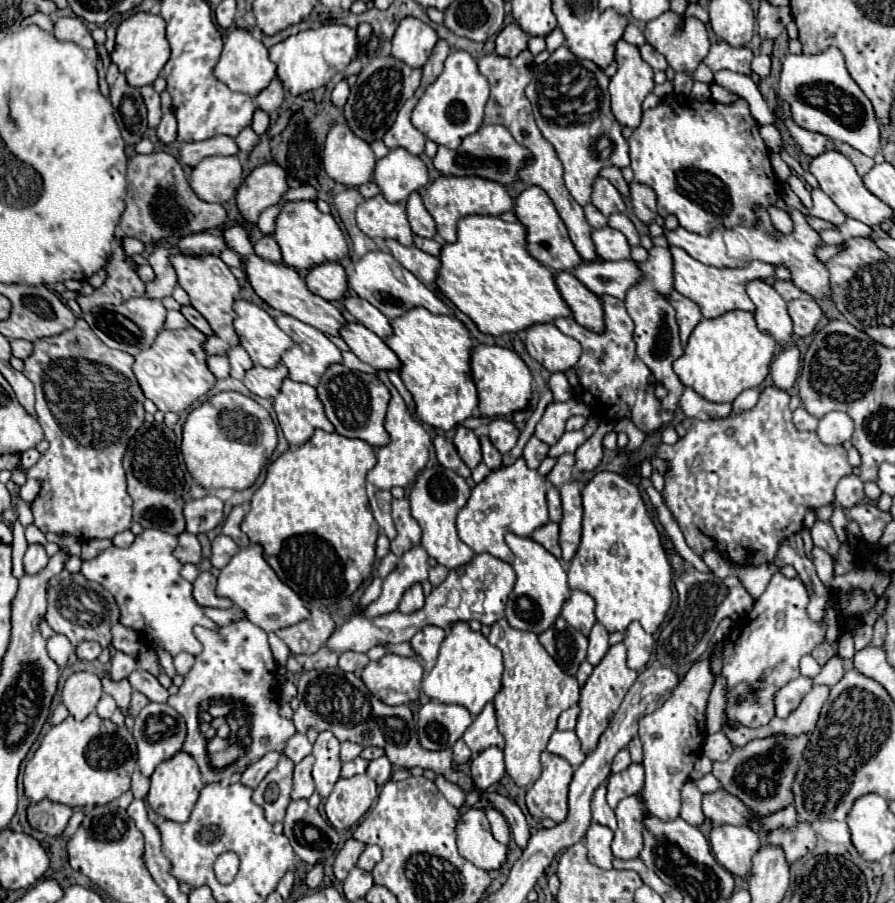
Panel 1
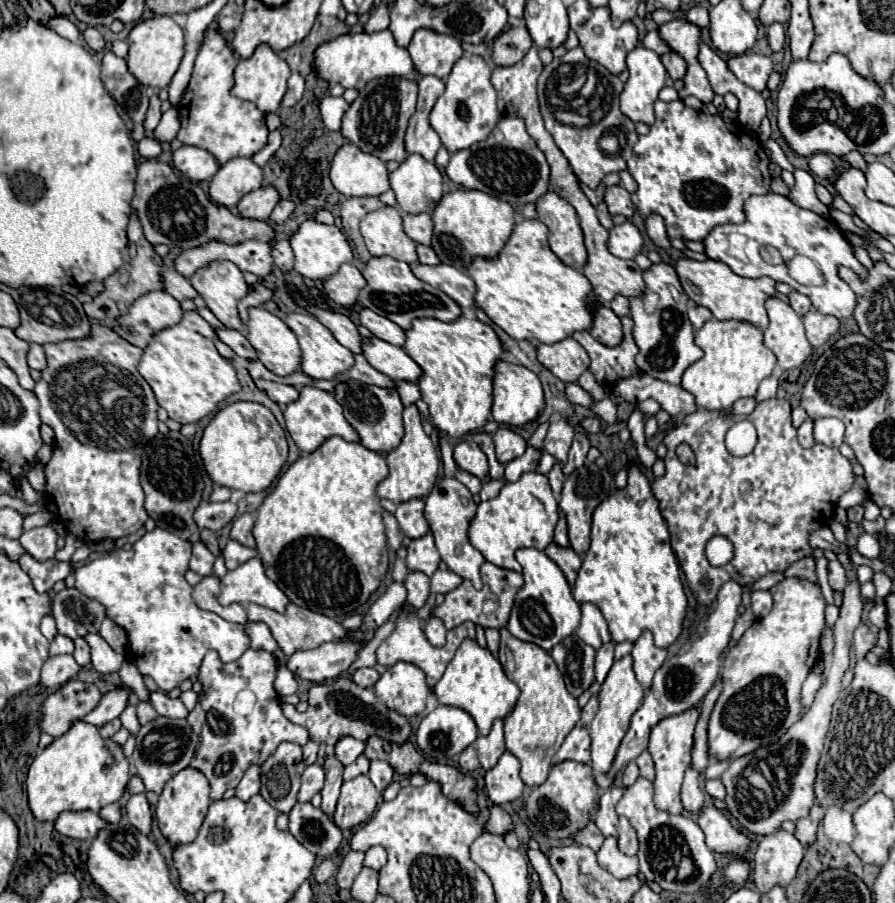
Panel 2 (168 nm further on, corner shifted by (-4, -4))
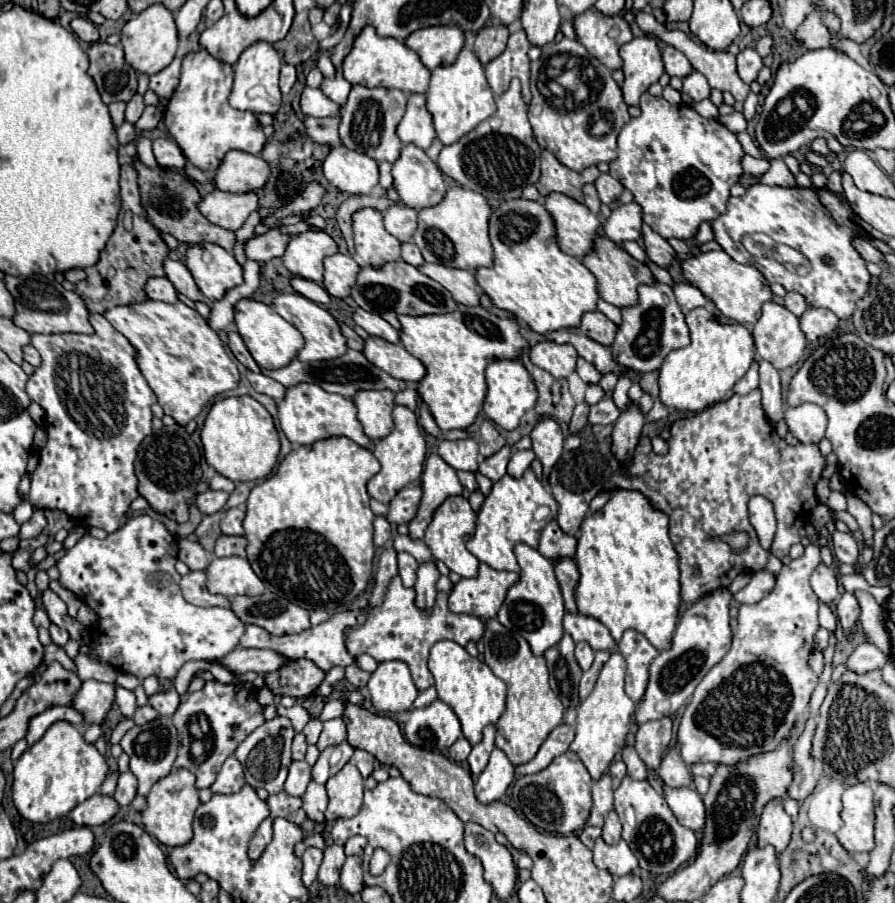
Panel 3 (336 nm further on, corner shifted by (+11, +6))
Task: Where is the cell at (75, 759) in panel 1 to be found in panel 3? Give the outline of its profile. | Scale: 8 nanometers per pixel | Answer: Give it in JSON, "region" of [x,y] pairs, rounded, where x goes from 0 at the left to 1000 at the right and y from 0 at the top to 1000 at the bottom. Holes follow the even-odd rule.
{"region":[[[64,800],[17,844],[17,864],[12,873],[15,890],[32,910],[59,910],[75,904],[86,890],[108,879],[120,855],[120,844],[108,833],[108,828],[104,824],[97,824],[93,813],[79,802]]]}

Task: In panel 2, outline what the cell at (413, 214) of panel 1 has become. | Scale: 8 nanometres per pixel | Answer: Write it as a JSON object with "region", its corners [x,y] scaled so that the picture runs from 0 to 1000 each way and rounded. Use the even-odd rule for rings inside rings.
{"region":[[[476,235],[454,237],[451,239],[451,257],[467,270],[480,270],[483,266],[483,241]]]}

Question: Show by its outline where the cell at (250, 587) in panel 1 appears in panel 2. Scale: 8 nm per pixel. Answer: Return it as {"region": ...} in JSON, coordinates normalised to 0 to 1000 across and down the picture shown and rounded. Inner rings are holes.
{"region":[[[282,618],[268,625],[264,631],[257,631],[248,640],[248,658],[244,664],[250,671],[259,667],[270,671],[288,669],[313,680],[317,680],[320,671],[324,669],[322,660],[297,638],[291,618]]]}

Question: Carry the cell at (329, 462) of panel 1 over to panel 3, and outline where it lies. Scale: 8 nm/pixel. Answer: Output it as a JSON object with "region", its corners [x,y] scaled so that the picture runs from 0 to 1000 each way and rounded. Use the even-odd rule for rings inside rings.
{"region":[[[368,485],[368,487],[356,487],[354,492],[347,494],[334,494],[332,498],[327,498],[325,503],[318,505],[318,509],[312,514],[309,523],[298,529],[296,534],[287,536],[280,545],[278,545],[278,554],[276,554],[276,571],[272,576],[272,585],[274,585],[274,596],[276,596],[276,620],[283,629],[283,633],[292,640],[292,645],[296,647],[298,653],[303,656],[314,656],[314,660],[318,660],[325,669],[332,669],[341,676],[363,676],[365,680],[374,680],[379,676],[383,676],[383,671],[392,669],[412,647],[415,642],[415,631],[417,631],[417,616],[419,616],[419,605],[417,605],[417,574],[419,569],[412,563],[412,547],[410,547],[410,534],[412,529],[417,529],[423,523],[426,514],[421,512],[421,507],[417,505],[415,498],[403,496],[401,492],[392,489],[390,485]]]}

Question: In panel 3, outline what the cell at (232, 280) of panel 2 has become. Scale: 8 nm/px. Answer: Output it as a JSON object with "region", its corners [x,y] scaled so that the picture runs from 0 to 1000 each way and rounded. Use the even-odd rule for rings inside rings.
{"region":[[[227,268],[213,272],[209,277],[207,292],[213,299],[222,321],[236,334],[247,332],[256,319],[272,315],[269,292],[263,288],[260,279],[242,270]]]}

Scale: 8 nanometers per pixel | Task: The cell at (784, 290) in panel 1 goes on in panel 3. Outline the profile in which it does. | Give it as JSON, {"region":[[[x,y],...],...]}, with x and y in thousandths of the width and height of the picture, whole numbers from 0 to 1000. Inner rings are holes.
{"region":[[[879,323],[879,328],[875,330],[875,337],[879,343],[884,343],[888,350],[895,350],[902,343],[902,334],[895,326],[891,323]]]}

